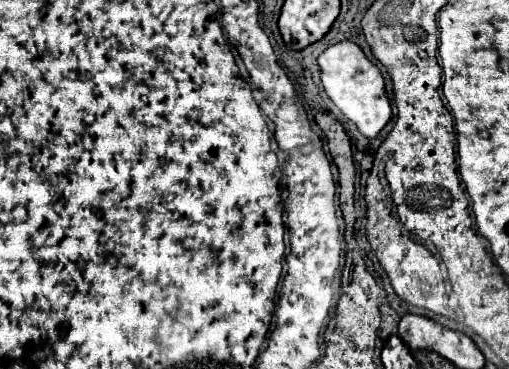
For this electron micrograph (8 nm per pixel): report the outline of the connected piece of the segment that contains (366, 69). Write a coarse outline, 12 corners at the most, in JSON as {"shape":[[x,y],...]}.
{"shape":[[348,40],[318,56],[330,100],[366,138],[392,108],[380,70]]}

